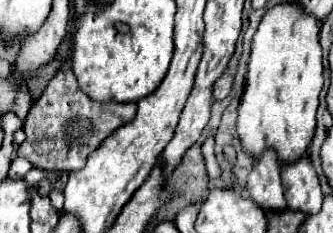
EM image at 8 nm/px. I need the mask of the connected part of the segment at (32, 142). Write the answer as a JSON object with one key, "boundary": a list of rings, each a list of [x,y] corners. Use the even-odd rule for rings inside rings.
{"boundary":[[[64,63],[54,79],[46,85],[44,93],[32,103],[28,117],[24,121],[24,131],[26,131],[26,141],[18,147],[18,157],[28,159],[36,169],[44,171],[76,171],[86,165],[86,159],[92,151],[100,147],[100,143],[116,131],[120,125],[128,123],[136,115],[136,103],[98,103],[92,101],[80,87],[78,81],[70,69],[70,63]]]}

